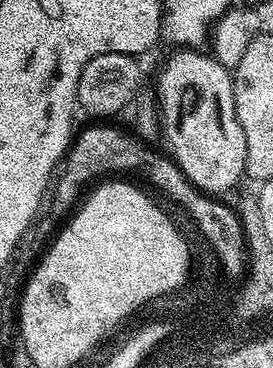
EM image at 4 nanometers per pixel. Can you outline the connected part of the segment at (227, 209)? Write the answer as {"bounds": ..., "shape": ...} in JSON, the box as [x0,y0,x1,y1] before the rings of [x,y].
{"bounds":[50,124,248,276],"shape":[[[116,124],[88,125],[92,126],[86,127],[81,134],[79,131],[73,137],[72,145],[68,147],[68,152],[64,155],[58,167],[58,173],[55,175],[54,185],[50,190],[50,206],[52,202],[54,217],[63,219],[81,201],[80,189],[83,186],[91,187],[97,180],[104,180],[109,176],[137,174],[142,178],[141,180],[163,186],[164,190],[172,193],[173,197],[184,202],[192,214],[195,214],[196,220],[200,222],[200,226],[203,226],[208,238],[212,239],[212,245],[216,246],[217,253],[224,259],[225,267],[228,267],[231,274],[235,276],[245,276],[248,268],[248,237],[244,235],[244,226],[240,222],[240,216],[235,213],[227,201],[220,202],[224,200],[199,190],[185,176],[182,168],[178,168],[178,164],[171,156],[160,158],[159,152],[152,147],[152,144],[135,133],[127,134],[126,131],[112,126]]]}

